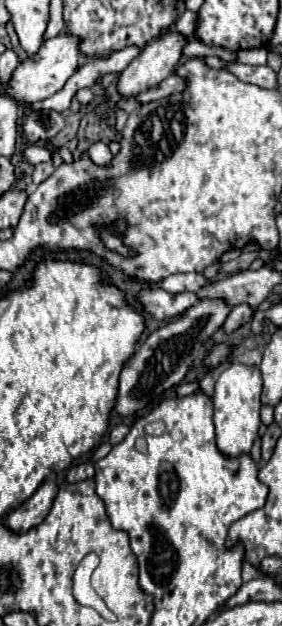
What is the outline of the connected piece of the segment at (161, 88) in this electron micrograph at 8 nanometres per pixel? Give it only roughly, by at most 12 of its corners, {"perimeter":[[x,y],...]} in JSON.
{"perimeter":[[177,73],[153,89],[137,95],[141,103],[169,97],[185,89]]}

